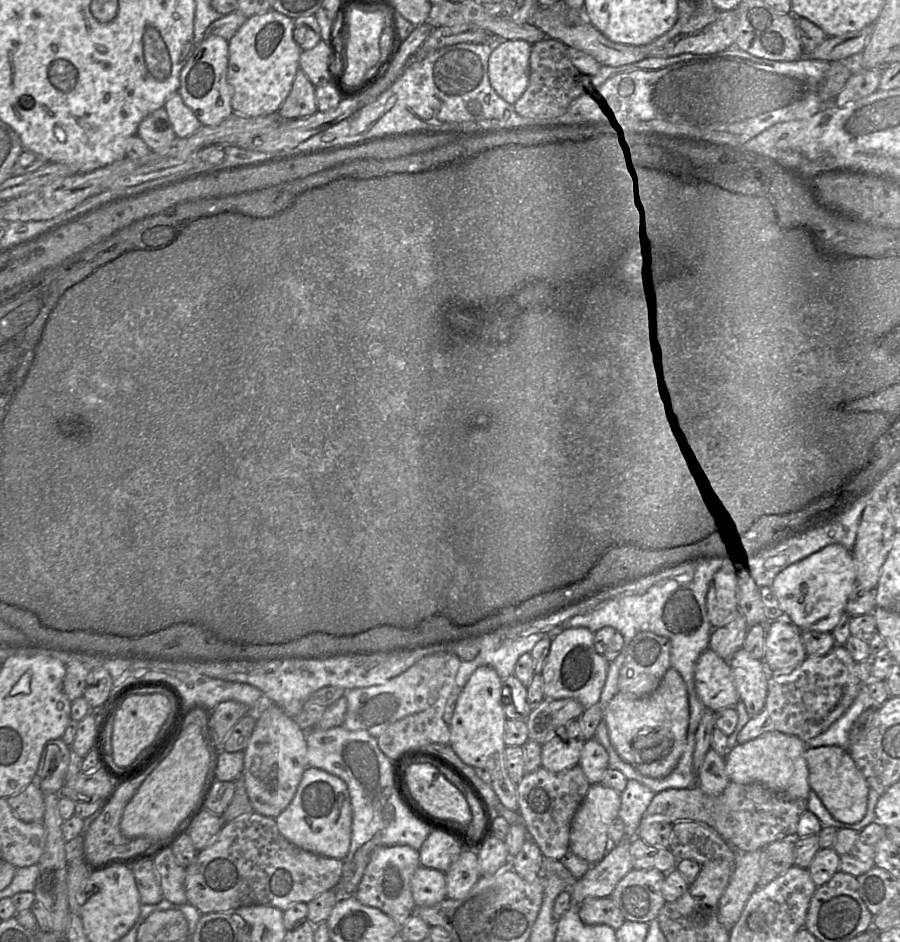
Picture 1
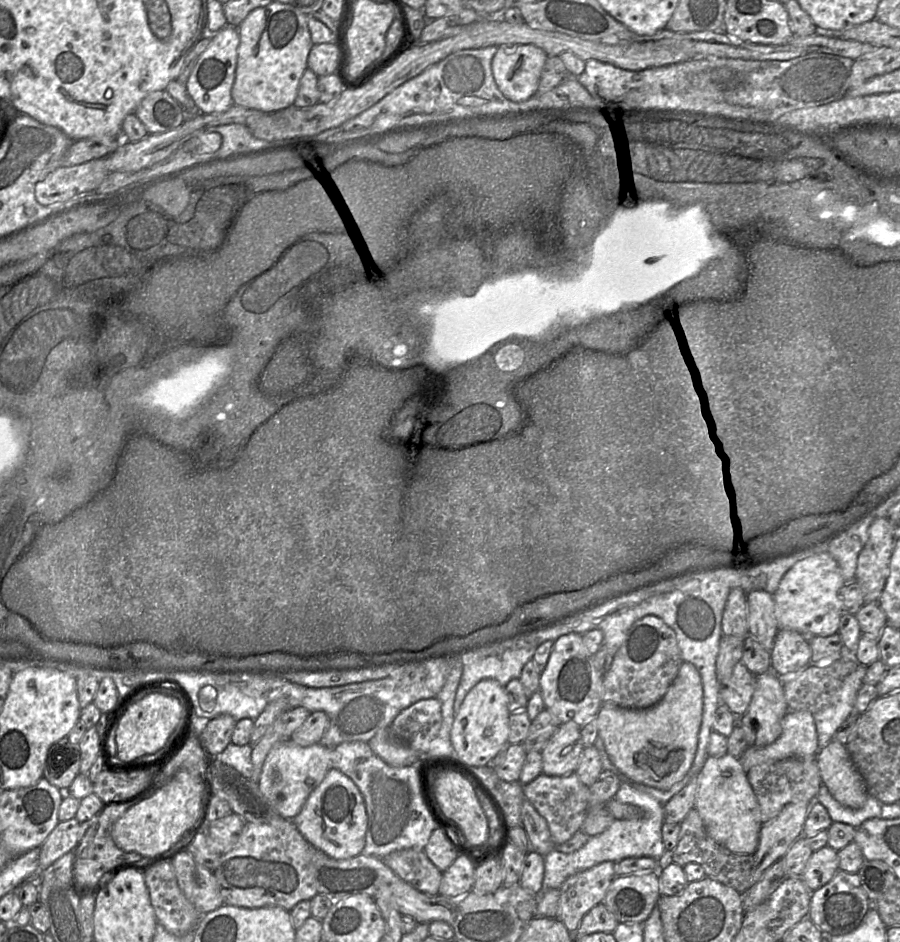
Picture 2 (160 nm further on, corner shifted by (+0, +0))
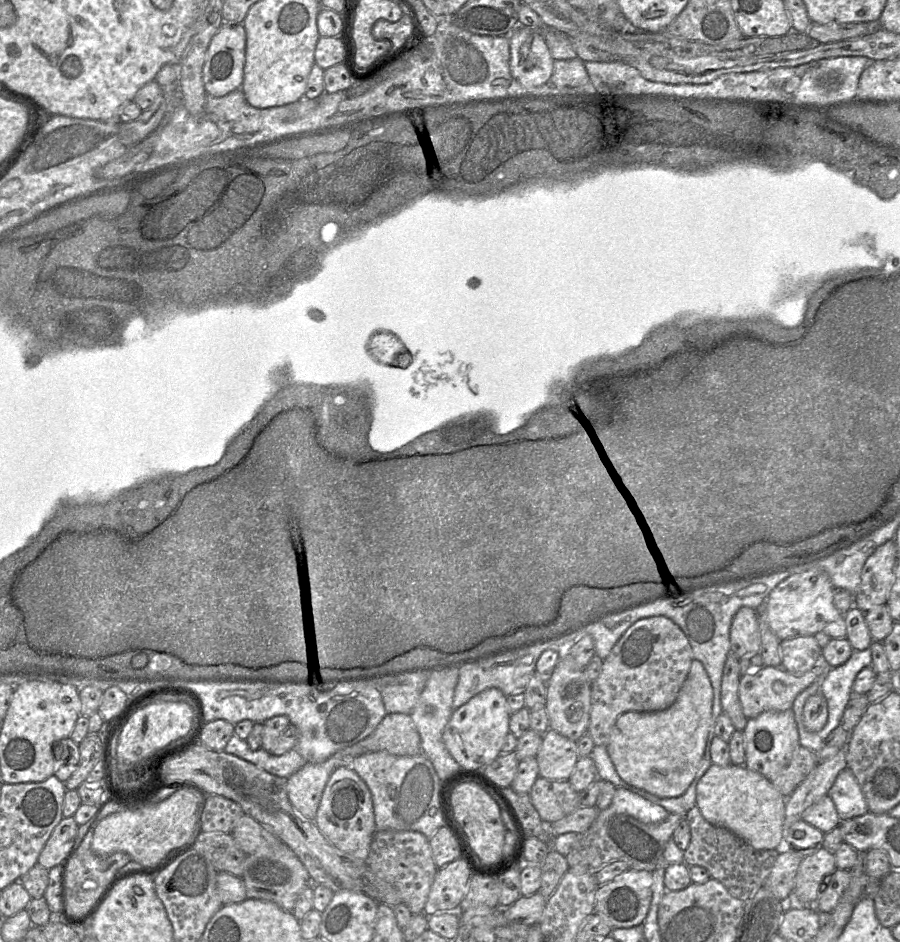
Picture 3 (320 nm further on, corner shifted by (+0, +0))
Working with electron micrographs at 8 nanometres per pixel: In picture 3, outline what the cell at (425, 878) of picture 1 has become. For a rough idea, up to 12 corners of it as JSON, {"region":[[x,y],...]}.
{"region":[[376,831],[366,863],[423,913],[438,870],[426,836]]}

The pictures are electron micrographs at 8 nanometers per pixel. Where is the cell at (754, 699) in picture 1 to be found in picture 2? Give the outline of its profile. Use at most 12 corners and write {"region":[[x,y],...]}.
{"region":[[756,675],[740,718],[749,746],[782,733],[789,712],[783,681]]}

